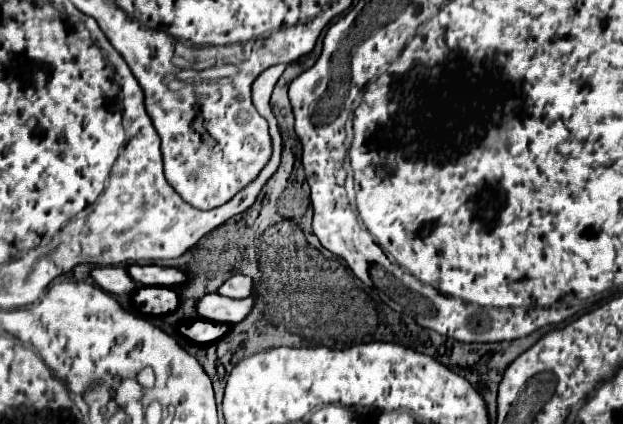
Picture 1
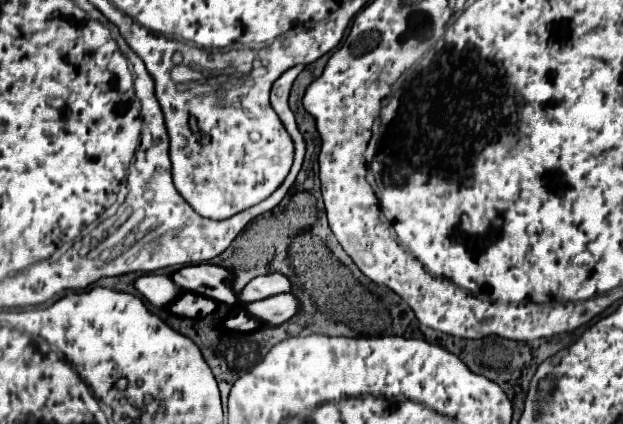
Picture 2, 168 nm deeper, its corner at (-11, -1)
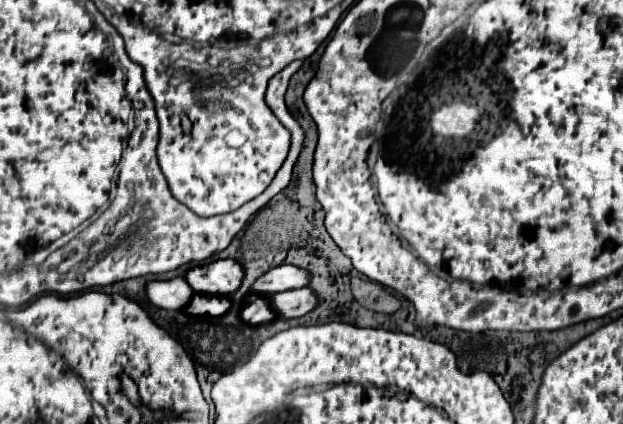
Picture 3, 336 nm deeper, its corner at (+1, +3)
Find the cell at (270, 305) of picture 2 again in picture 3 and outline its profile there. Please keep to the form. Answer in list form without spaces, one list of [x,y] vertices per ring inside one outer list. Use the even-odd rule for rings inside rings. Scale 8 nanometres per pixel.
[[[300,288],[300,290],[286,290],[280,294],[270,296],[272,306],[280,316],[284,318],[300,318],[308,312],[312,312],[318,304],[318,296],[312,288]]]

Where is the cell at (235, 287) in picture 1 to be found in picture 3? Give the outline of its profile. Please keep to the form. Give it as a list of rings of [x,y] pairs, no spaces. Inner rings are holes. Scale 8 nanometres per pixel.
[[[284,264],[284,266],[272,268],[264,276],[260,276],[256,280],[256,284],[252,286],[252,290],[260,292],[260,294],[276,294],[276,292],[284,292],[284,290],[304,288],[310,284],[310,278],[312,278],[312,274],[308,270]]]

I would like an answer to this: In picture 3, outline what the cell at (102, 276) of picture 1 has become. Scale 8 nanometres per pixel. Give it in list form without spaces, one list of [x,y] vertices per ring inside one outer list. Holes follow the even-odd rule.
[[[172,278],[166,282],[150,282],[146,286],[148,298],[152,304],[166,310],[184,310],[194,296],[194,290],[184,278]]]

